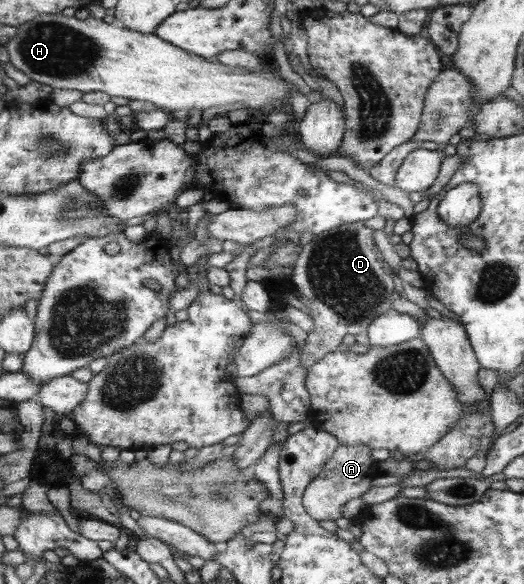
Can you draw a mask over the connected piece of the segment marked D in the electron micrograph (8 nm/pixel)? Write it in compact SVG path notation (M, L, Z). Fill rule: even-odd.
M363 222L336 227L314 236L309 243L301 246L300 254L293 268L292 286L295 296L310 310L315 327L308 333L302 354L302 364L307 371L320 362L327 354L336 352L346 334L366 332L369 326L383 314L394 308L394 278L397 274L385 261L381 248L375 241L376 230L364 226Z

